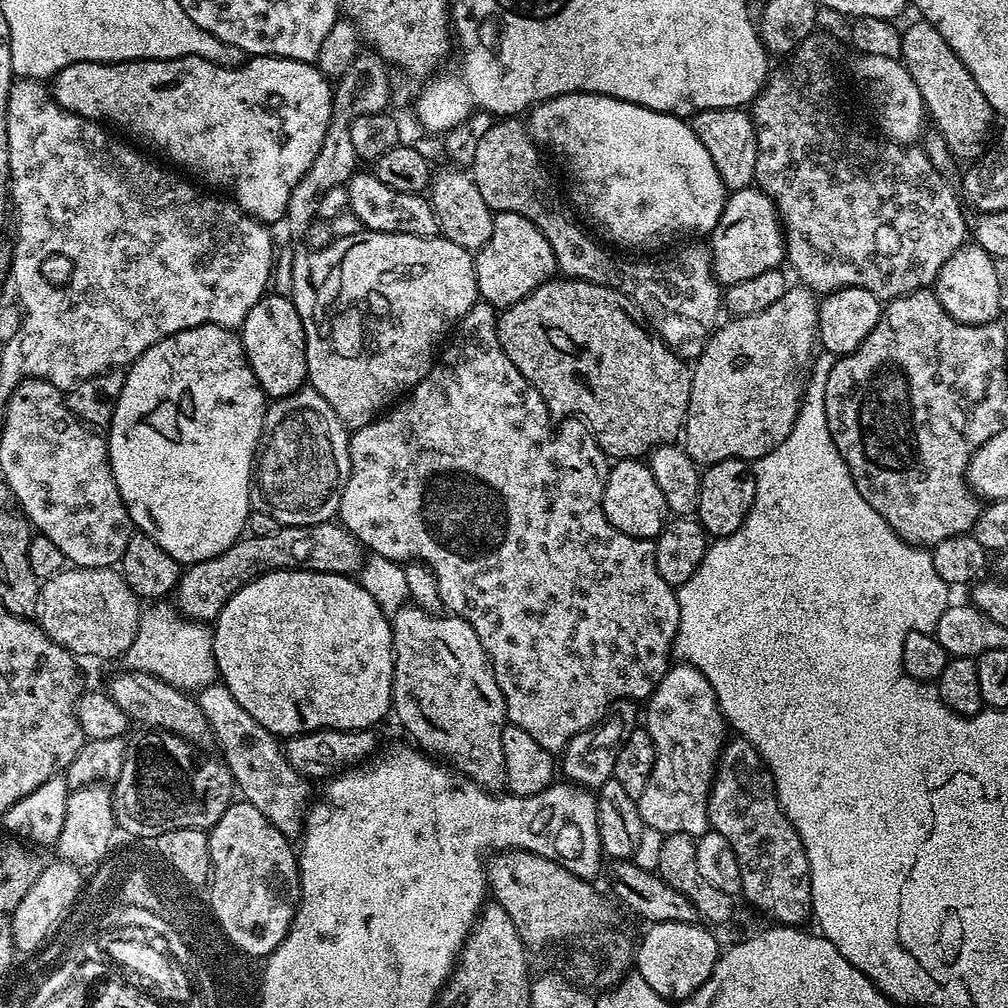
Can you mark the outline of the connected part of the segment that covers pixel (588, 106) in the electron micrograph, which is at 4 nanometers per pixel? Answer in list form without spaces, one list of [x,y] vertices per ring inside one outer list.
[[[575,92],[574,94],[559,96],[553,100],[543,100],[541,104],[537,104],[535,108],[527,113],[526,127],[537,146],[549,144],[550,147],[556,148],[557,154],[564,159],[564,168],[568,171],[568,188],[572,191],[573,201],[571,200],[571,203],[574,208],[574,203],[576,203],[577,209],[575,208],[575,211],[587,221],[590,228],[590,223],[592,223],[593,229],[591,228],[591,231],[601,241],[607,242],[609,245],[617,244],[620,248],[664,248],[667,244],[674,243],[683,232],[693,232],[696,238],[704,238],[711,234],[714,226],[718,226],[718,218],[722,218],[724,203],[728,201],[730,195],[729,189],[725,188],[722,178],[718,174],[718,170],[714,170],[714,162],[710,162],[710,154],[706,154],[706,146],[702,146],[702,142],[698,142],[691,123],[684,121],[683,124],[680,120],[683,119],[679,115],[655,112],[649,108],[643,108],[618,98],[599,96],[593,92]]]

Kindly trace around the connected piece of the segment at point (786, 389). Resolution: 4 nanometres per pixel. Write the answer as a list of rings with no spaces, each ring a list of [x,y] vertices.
[[[789,287],[778,302],[766,306],[766,310],[758,314],[728,318],[725,324],[723,321],[708,337],[702,354],[691,365],[692,385],[682,446],[696,465],[707,466],[723,460],[755,462],[770,454],[774,446],[782,446],[782,442],[786,442],[786,434],[790,434],[794,426],[800,402],[806,393],[804,367],[812,356],[812,347],[815,349],[818,344],[817,297],[810,288],[795,287]]]

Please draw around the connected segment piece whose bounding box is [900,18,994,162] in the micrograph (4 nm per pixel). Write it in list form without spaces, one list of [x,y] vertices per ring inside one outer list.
[[[922,18],[917,21],[901,33],[901,61],[918,86],[925,109],[931,121],[933,118],[935,129],[943,134],[953,157],[962,162],[975,161],[984,154],[989,143],[988,136],[994,121],[992,107],[982,90],[978,90],[973,75],[962,65],[961,59],[950,49],[937,28]]]

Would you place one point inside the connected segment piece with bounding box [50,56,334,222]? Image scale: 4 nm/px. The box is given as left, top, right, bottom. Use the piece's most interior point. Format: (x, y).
(254, 129)

